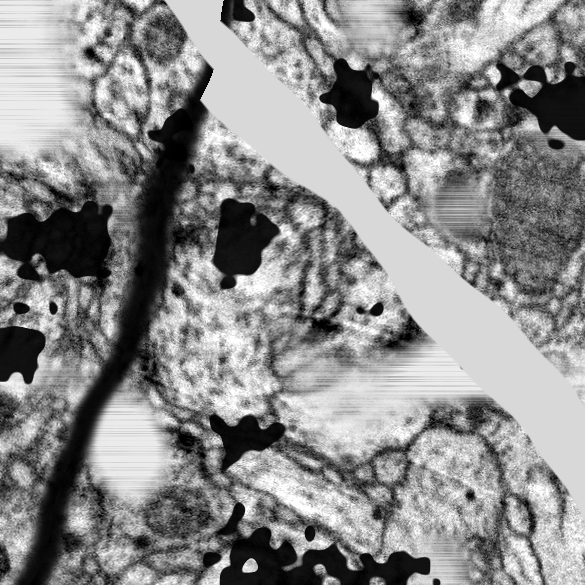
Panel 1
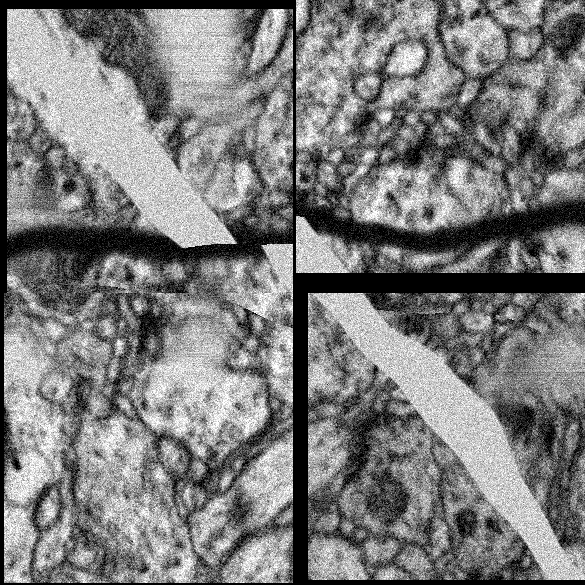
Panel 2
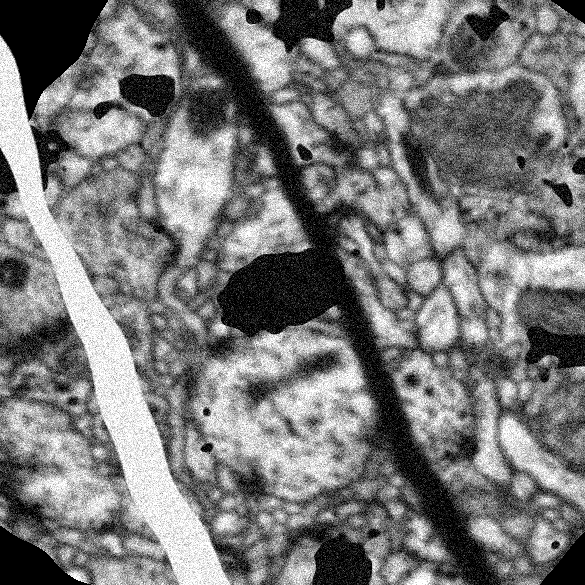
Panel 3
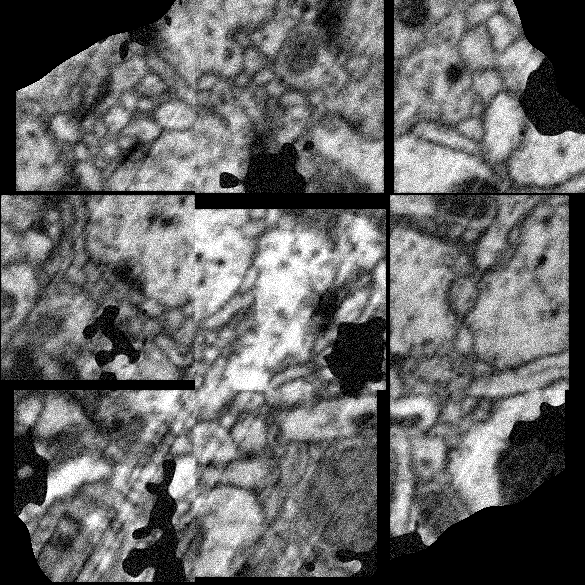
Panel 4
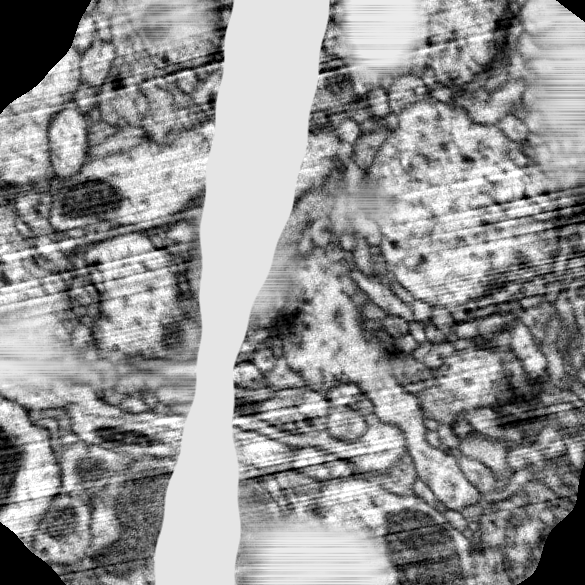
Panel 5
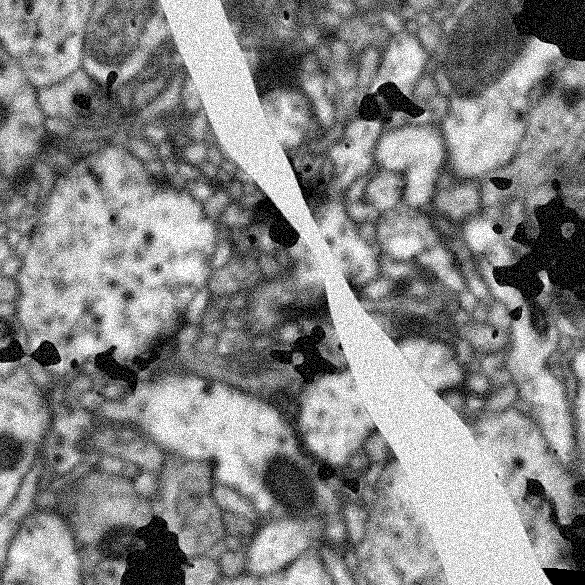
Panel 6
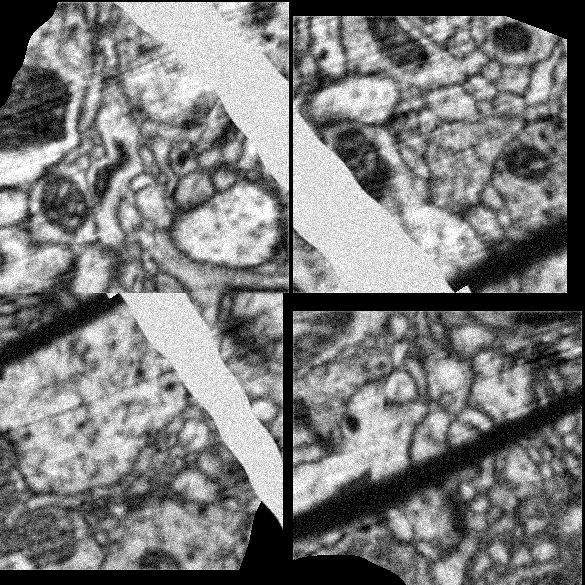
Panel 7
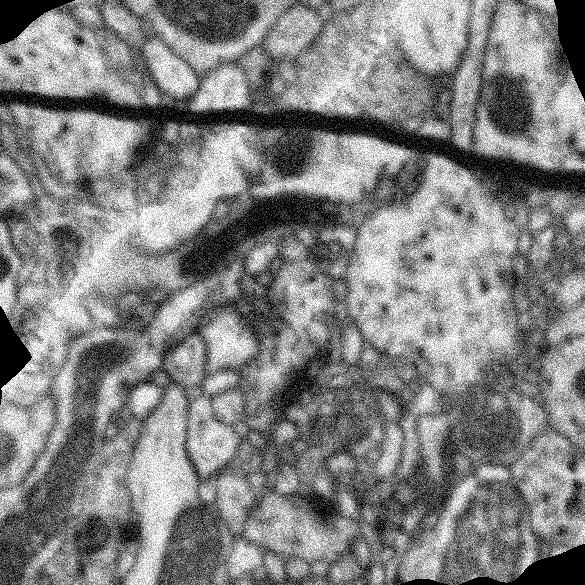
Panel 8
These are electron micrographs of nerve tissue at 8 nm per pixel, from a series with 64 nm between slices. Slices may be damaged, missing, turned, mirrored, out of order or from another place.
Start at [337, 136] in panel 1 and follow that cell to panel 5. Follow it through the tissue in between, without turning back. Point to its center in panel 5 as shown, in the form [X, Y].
[375, 451]

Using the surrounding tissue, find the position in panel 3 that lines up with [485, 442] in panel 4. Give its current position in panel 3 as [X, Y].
[386, 26]

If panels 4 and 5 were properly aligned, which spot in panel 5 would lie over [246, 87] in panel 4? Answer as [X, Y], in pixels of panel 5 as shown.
[385, 120]

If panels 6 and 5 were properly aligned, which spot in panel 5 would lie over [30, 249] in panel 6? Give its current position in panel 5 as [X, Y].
[519, 147]

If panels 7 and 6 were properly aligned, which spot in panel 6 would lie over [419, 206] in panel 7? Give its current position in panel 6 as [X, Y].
[216, 456]

